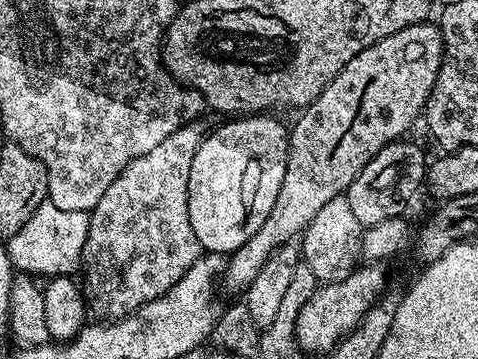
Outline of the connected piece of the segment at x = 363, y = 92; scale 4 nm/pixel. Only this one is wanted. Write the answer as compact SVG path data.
M424 23L405 27L394 35L385 35L373 47L365 47L361 55L349 59L339 74L327 84L325 91L317 95L312 105L306 106L303 113L289 129L287 143L287 166L285 179L281 179L281 191L277 191L277 203L273 203L273 211L265 223L242 247L226 258L221 274L221 285L231 293L242 294L257 279L257 271L265 267L269 255L275 249L294 242L313 223L313 215L329 203L329 199L341 197L361 175L364 167L374 159L377 151L381 151L390 141L400 140L403 133L415 120L420 120L426 110L427 100L431 94L433 83L437 83L437 71L443 58L443 36L438 24Z

